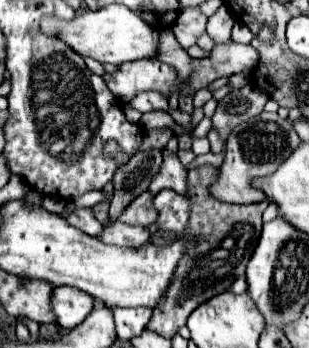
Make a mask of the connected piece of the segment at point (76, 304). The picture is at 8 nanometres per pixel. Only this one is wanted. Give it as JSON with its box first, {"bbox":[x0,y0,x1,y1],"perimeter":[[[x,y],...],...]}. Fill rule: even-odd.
{"bbox":[52,286,94,330],"perimeter":[[[60,286],[52,290],[52,312],[56,316],[56,322],[64,328],[70,330],[90,314],[94,300],[88,294],[82,294],[80,290],[74,290],[72,286]]]}

